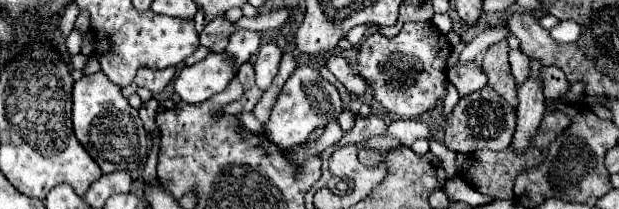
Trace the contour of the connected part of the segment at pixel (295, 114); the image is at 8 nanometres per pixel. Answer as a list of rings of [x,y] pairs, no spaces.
[[[302,64],[296,66],[292,76],[286,80],[282,92],[278,94],[270,120],[264,126],[264,134],[270,136],[270,140],[274,140],[278,146],[292,148],[304,144],[314,128],[326,126],[330,120],[338,120],[340,112],[342,112],[342,102],[338,90],[328,80],[324,80],[314,68]]]

